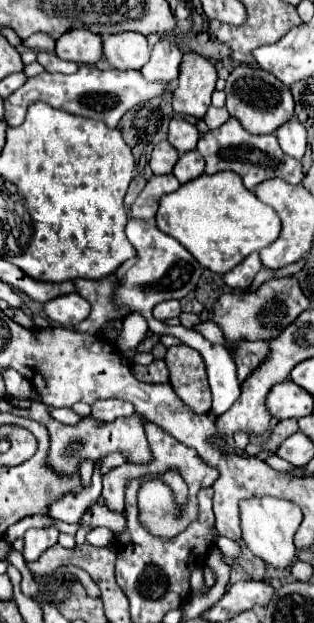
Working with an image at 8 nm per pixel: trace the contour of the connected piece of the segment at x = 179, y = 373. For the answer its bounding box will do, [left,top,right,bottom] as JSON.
[165,345,211,415]

